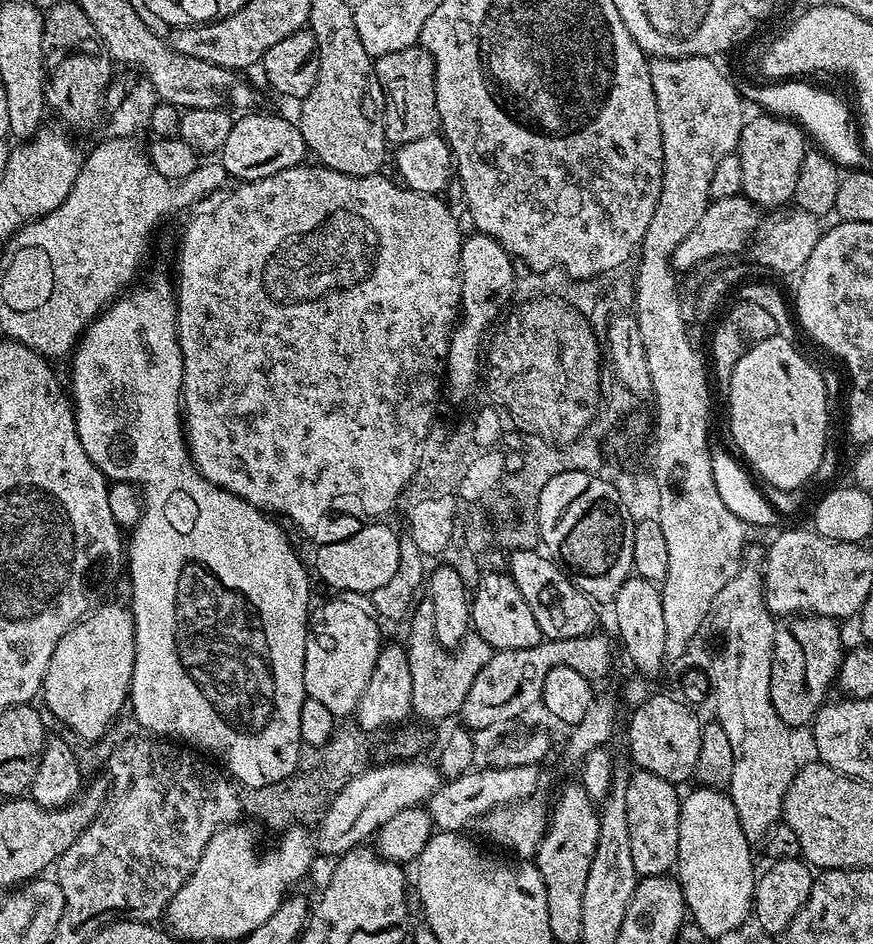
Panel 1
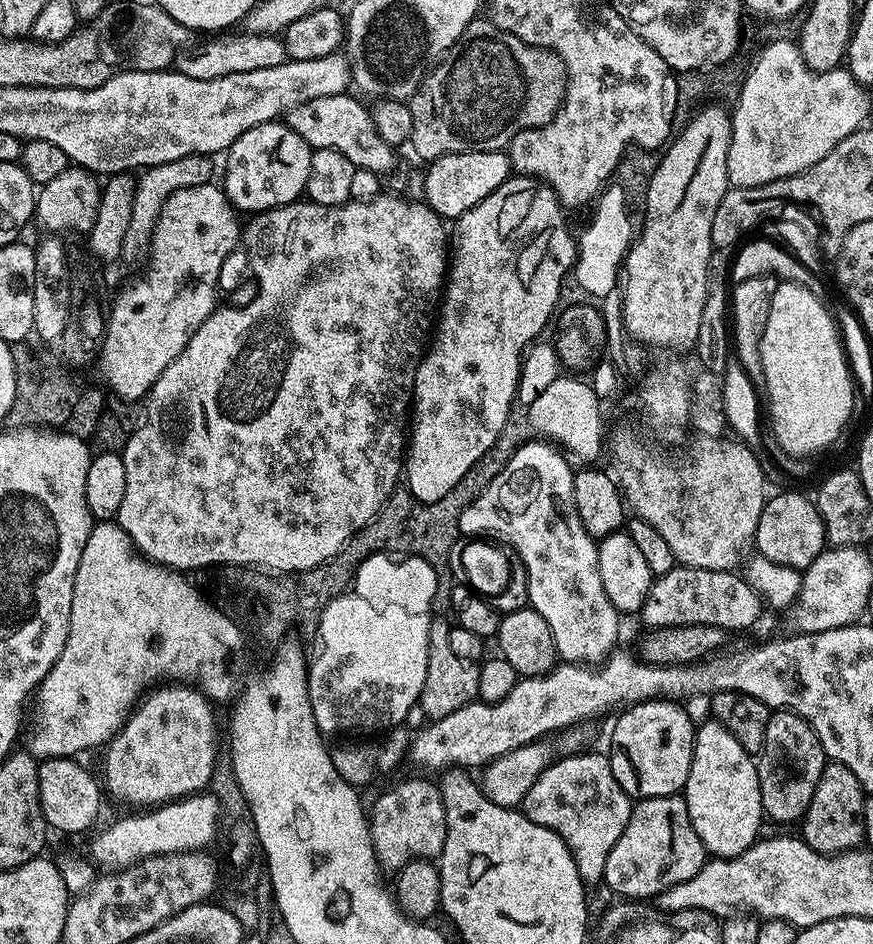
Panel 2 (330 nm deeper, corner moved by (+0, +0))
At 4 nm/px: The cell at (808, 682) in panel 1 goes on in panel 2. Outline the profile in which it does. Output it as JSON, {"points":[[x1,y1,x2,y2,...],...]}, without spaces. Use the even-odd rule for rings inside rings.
{"points":[[773,711,768,717,766,742,756,760,765,817,769,821,799,821,810,806,810,798,814,798,814,786,818,786,818,778,822,778,825,763,824,748,811,724,797,712]]}

